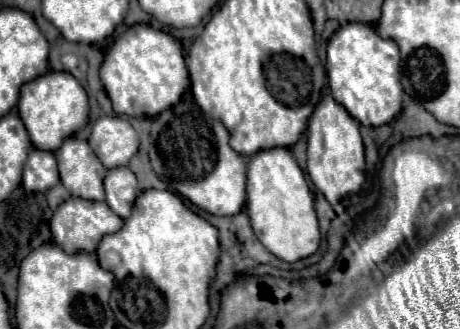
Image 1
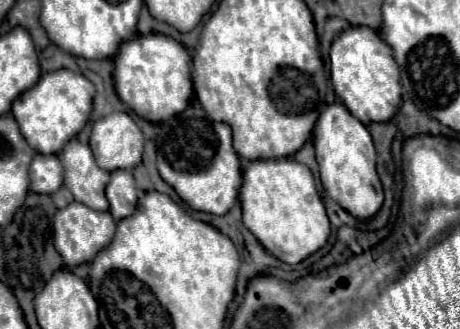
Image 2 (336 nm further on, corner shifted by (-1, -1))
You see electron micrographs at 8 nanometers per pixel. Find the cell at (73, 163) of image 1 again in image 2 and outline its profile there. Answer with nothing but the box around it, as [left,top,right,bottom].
[60,139,110,211]

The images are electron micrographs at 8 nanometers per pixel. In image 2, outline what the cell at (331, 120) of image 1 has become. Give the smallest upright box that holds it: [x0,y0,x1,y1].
[314,103,384,221]

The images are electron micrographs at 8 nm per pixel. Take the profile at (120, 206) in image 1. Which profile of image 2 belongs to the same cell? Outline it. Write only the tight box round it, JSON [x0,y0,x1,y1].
[106,169,136,221]

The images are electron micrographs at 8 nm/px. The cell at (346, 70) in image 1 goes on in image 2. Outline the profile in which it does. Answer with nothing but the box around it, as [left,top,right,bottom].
[330,27,402,125]

